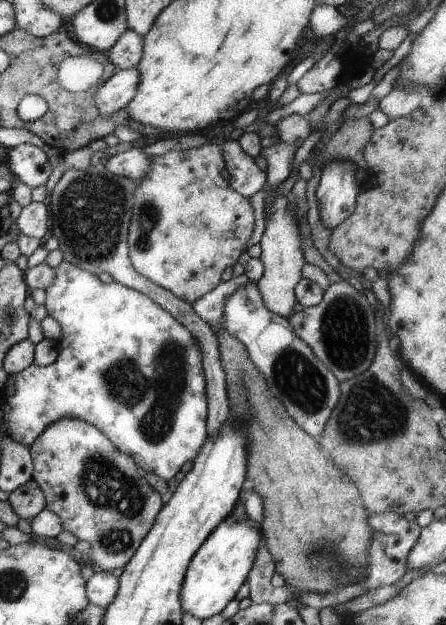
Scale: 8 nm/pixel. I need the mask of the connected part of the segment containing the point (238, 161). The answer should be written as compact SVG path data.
M227 140L221 145L224 168L228 173L228 183L231 188L249 198L261 190L266 181L266 174L255 165L255 160L241 150L238 142Z

